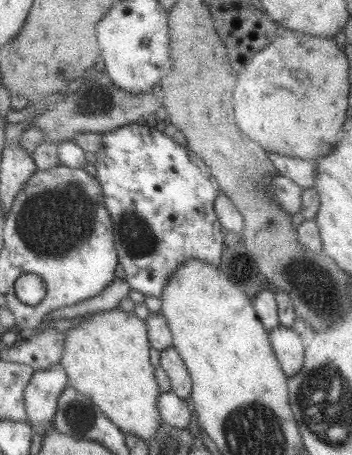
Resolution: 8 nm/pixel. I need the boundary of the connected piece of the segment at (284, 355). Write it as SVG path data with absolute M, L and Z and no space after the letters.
M277 326L268 332L270 350L277 358L285 376L290 377L301 370L304 359L304 348L300 334L291 327Z

